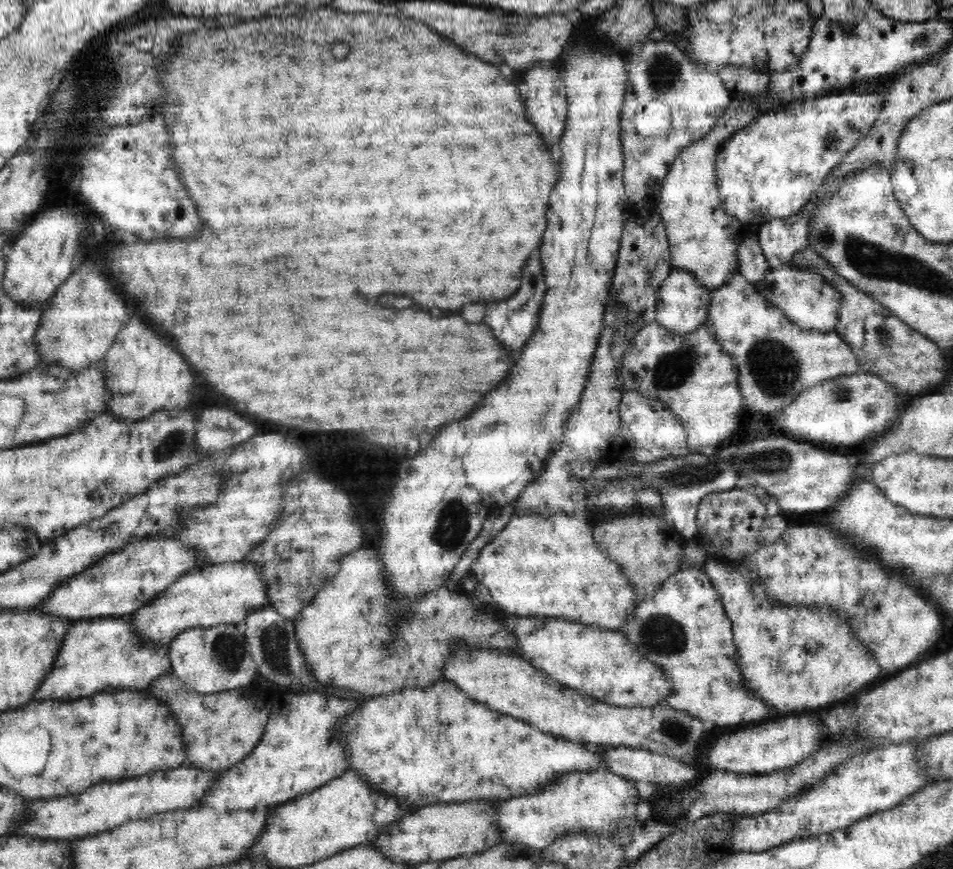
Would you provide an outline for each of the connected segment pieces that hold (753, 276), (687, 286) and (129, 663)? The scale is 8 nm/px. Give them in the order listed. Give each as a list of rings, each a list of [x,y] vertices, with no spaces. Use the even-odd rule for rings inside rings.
[[[749,234],[736,255],[739,272],[752,283],[764,280],[771,270],[757,235]]]
[[[673,267],[660,285],[656,297],[656,321],[677,335],[685,335],[695,331],[707,320],[712,290],[704,287],[704,283],[696,279],[688,270]]]
[[[96,617],[80,620],[70,626],[68,634],[64,634],[64,642],[52,666],[52,672],[46,676],[42,686],[36,690],[34,699],[74,700],[90,696],[95,692],[114,689],[130,689],[132,691],[148,689],[152,680],[171,672],[169,648],[146,645],[138,633],[132,629],[127,617]]]

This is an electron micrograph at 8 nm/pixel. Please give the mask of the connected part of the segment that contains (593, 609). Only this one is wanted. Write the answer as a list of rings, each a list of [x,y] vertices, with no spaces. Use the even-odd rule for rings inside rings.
[[[564,513],[552,516],[514,515],[502,532],[480,550],[478,558],[471,560],[470,571],[475,582],[481,582],[492,596],[492,605],[502,613],[526,617],[558,617],[599,629],[620,629],[634,616],[636,591],[622,568],[612,562],[605,552],[598,552],[592,536],[592,526],[577,515]]]

